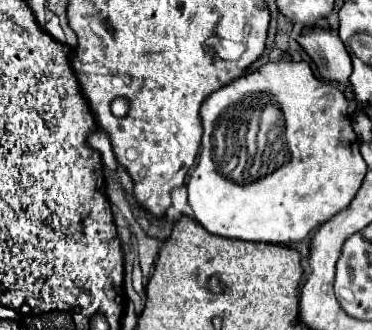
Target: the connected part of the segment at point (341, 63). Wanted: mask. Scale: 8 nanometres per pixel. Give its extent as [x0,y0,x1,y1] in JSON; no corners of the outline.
[298,28,352,86]

